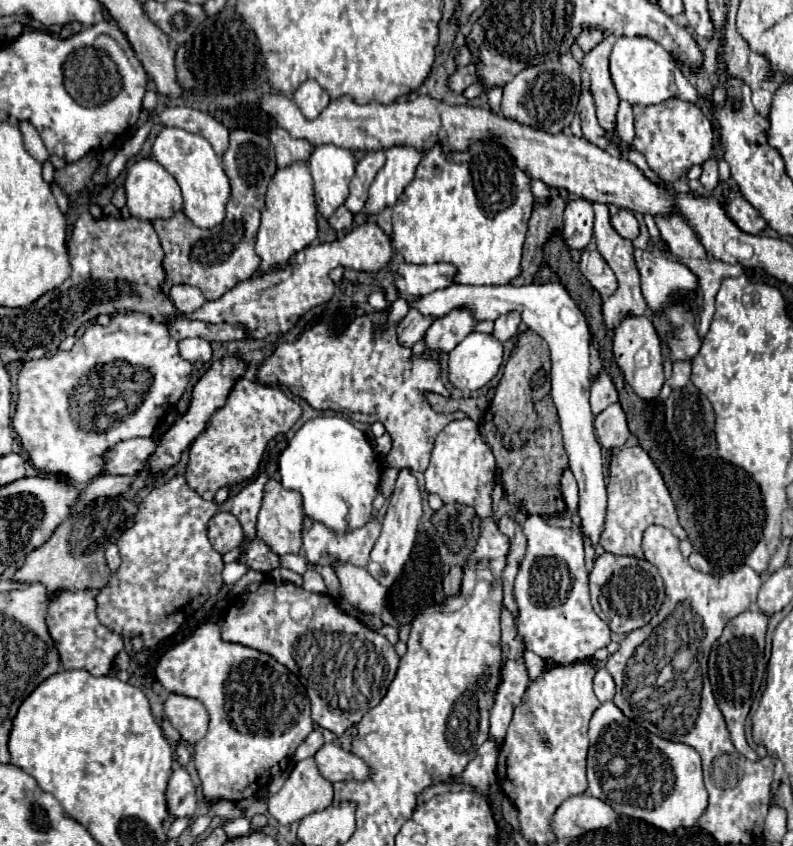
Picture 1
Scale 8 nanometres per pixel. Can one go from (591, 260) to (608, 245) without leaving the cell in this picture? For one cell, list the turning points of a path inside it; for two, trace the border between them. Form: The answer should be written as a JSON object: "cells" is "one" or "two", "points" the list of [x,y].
{"cells":"two","points":[[597,250],[602,255],[602,258],[606,260],[618,281],[617,290],[604,300]]}

